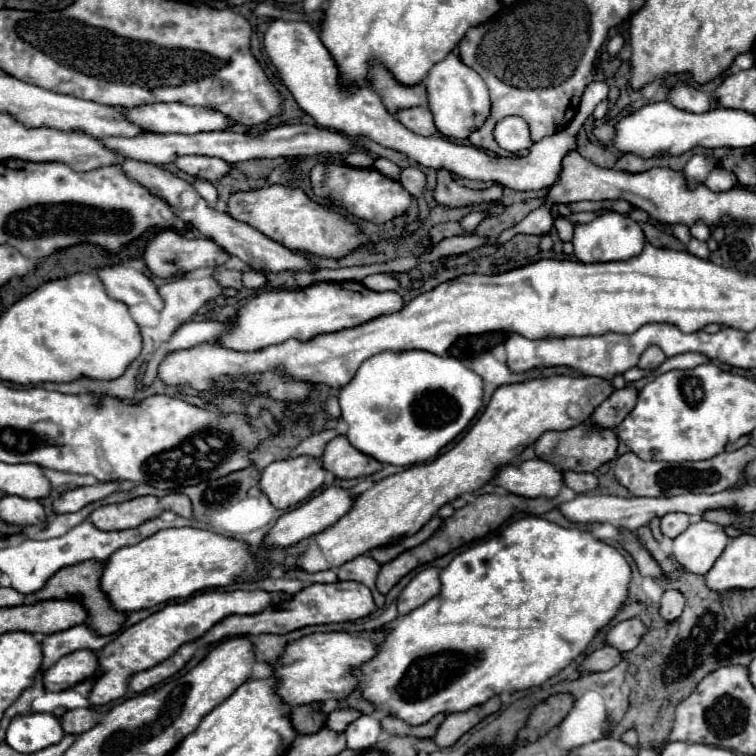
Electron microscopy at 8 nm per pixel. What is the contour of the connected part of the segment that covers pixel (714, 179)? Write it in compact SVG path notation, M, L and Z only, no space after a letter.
M715 168L707 180L705 180L705 186L713 192L723 192L723 190L731 190L733 186L737 184L737 178L733 172L727 172L723 168Z

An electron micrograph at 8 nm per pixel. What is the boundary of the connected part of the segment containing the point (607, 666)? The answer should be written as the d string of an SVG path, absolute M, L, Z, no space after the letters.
M605 644L603 648L597 648L593 654L589 654L589 656L583 660L579 672L583 672L583 670L591 670L591 672L611 670L611 668L617 666L621 660L623 660L621 652L615 650L613 646L607 646L607 644Z

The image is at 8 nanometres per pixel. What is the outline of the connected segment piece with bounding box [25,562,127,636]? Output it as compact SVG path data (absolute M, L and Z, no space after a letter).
M81 562L69 568L59 570L55 576L49 578L49 582L45 584L43 590L31 594L31 598L25 598L25 604L35 604L41 600L65 600L65 598L75 598L79 602L83 602L83 606L87 608L87 612L91 614L91 620L87 622L97 634L115 634L121 630L127 614L119 612L119 610L111 610L111 602L107 602L107 594L103 594L103 590L99 590L99 570L103 570L103 562Z

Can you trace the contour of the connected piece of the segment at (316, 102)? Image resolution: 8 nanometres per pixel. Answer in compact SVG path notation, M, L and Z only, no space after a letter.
M273 20L265 32L263 38L265 52L269 60L275 64L275 68L281 74L283 84L289 88L289 92L295 96L297 104L311 114L319 126L343 132L347 136L365 136L385 148L403 152L417 164L425 168L435 168L435 170L449 170L451 174L467 180L491 180L499 182L507 188L513 190L541 190L541 188L551 188L553 182L559 176L561 170L561 160L563 156L575 148L571 124L553 134L543 138L541 142L531 146L531 152L523 158L499 158L493 154L487 154L485 150L479 150L475 146L467 144L455 144L449 142L443 136L419 136L411 130L407 130L381 102L381 96L363 86L339 86L339 74L337 66L319 40L317 30L309 22L285 22L285 20Z

